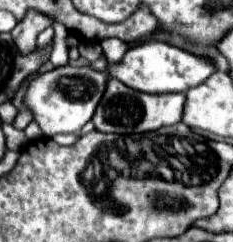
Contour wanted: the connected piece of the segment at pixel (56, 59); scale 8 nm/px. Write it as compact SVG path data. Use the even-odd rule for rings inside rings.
M55 23L55 41L53 41L53 49L51 49L51 55L49 55L49 61L51 61L55 67L67 65L67 61L69 61L69 55L67 55L69 47L67 47L67 43L65 43L65 37L67 37L65 27L59 25L59 23Z

